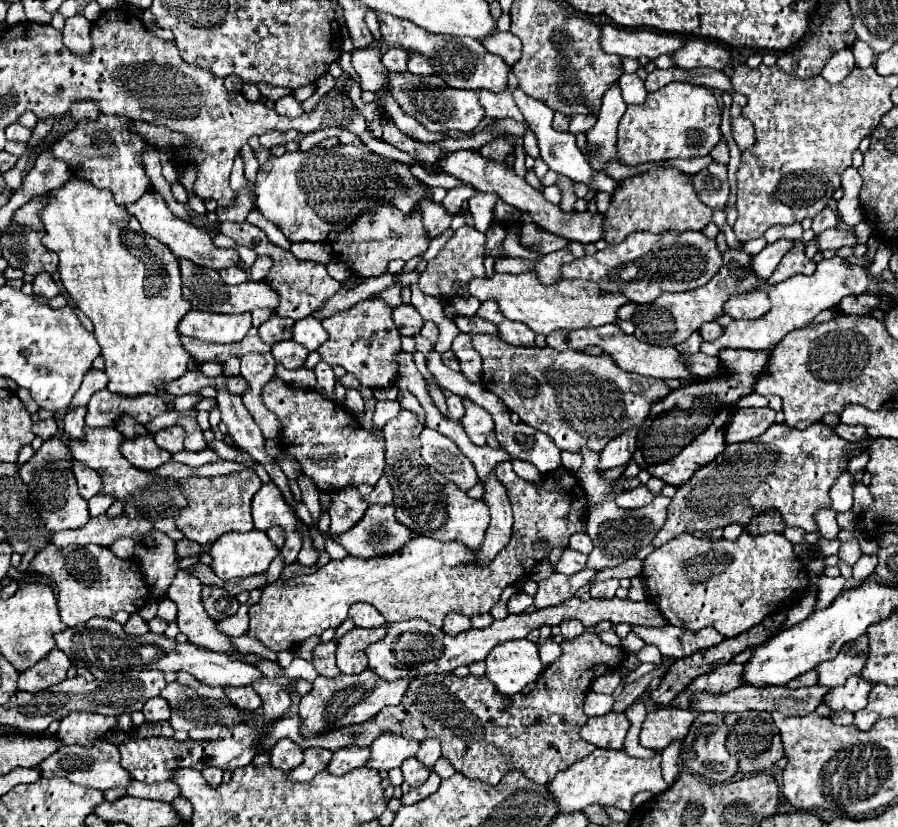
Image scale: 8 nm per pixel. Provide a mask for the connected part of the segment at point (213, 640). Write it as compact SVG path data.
M179 570L173 578L167 590L167 598L177 604L179 632L197 646L215 652L229 652L233 650L229 638L215 628L215 622L203 610L201 590L201 582L187 570Z

